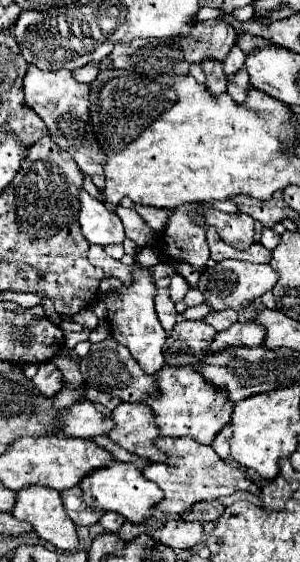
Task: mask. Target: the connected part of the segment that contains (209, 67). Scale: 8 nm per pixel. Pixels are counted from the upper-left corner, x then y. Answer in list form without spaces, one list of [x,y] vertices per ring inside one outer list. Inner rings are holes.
[[[202,61],[200,63],[204,73],[206,73],[206,87],[212,95],[222,95],[226,93],[226,75],[222,71],[222,63],[214,63],[214,61]]]

